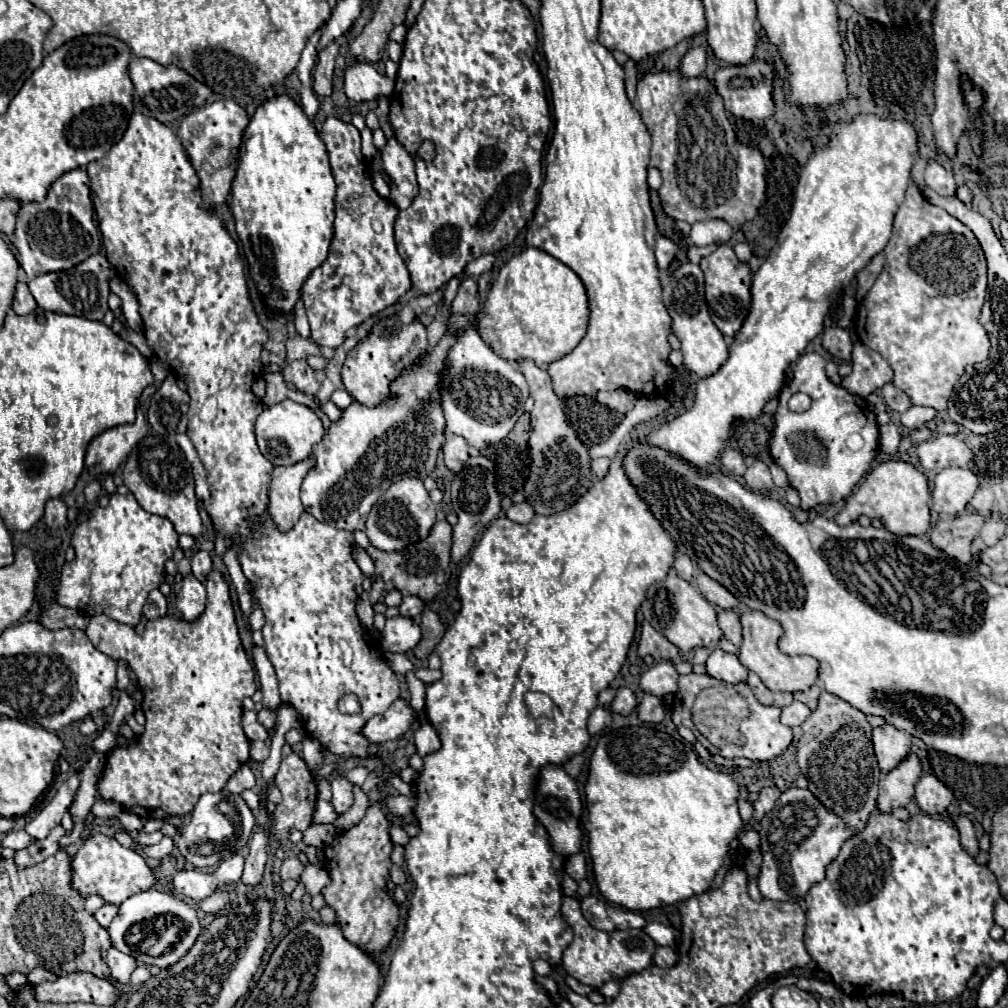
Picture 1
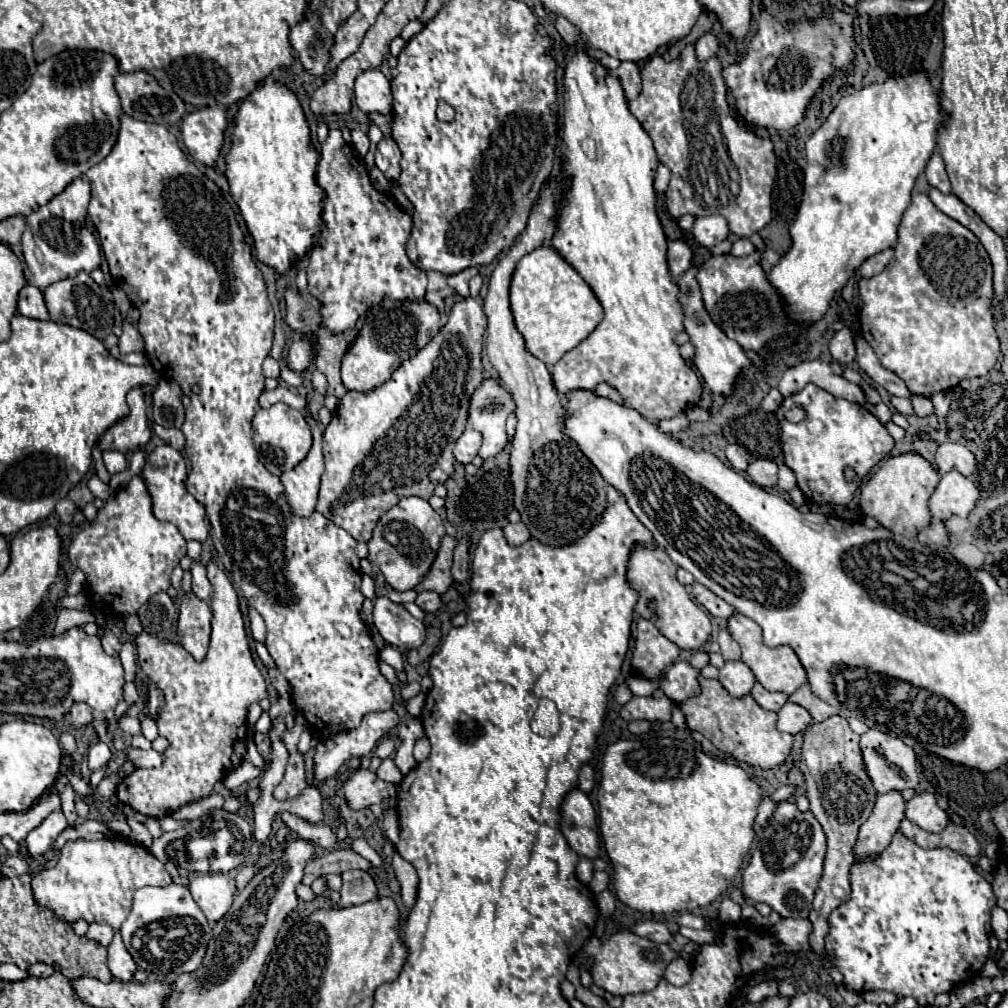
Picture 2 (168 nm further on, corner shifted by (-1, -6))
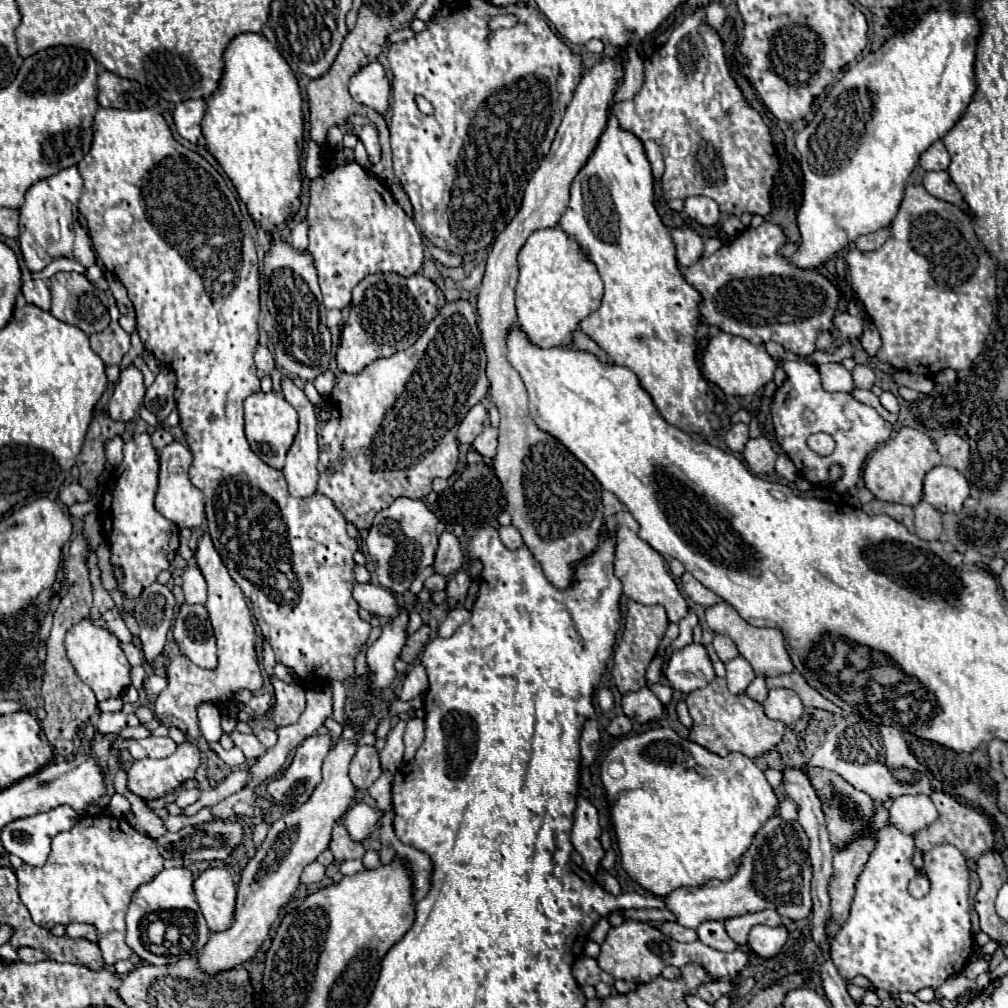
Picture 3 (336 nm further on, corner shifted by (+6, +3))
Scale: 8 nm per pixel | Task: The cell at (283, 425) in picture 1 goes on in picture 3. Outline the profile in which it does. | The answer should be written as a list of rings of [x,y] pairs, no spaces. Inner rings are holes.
[[[254,393],[244,401],[244,419],[246,419],[246,439],[252,447],[252,451],[270,467],[282,469],[284,457],[294,443],[294,437],[298,433],[298,413],[294,413],[294,407],[276,393]]]

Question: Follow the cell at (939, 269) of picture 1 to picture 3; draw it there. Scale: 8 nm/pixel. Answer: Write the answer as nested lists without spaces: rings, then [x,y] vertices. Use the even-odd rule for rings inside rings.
[[[908,185],[900,211],[890,225],[890,239],[886,245],[874,253],[858,253],[856,249],[850,249],[846,263],[852,289],[882,337],[882,347],[876,353],[882,363],[932,379],[944,369],[968,369],[982,353],[994,321],[992,303],[996,299],[996,263],[978,239],[972,219],[958,207],[932,197],[922,185]]]

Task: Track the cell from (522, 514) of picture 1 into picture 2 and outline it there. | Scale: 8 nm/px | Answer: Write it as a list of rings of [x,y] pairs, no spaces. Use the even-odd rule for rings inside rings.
[[[519,522],[519,524],[507,524],[503,528],[503,532],[505,532],[505,538],[507,538],[507,542],[511,546],[521,546],[523,542],[527,542],[531,538],[531,534],[529,534],[529,530],[527,530],[527,526],[523,522]]]

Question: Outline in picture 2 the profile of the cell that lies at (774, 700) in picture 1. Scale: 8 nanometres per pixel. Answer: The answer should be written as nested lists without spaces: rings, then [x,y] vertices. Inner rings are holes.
[[[755,684],[753,690],[751,690],[751,696],[755,698],[755,702],[765,708],[765,710],[773,710],[777,712],[785,702],[787,702],[787,696],[783,692],[769,692],[765,690],[761,684]]]

